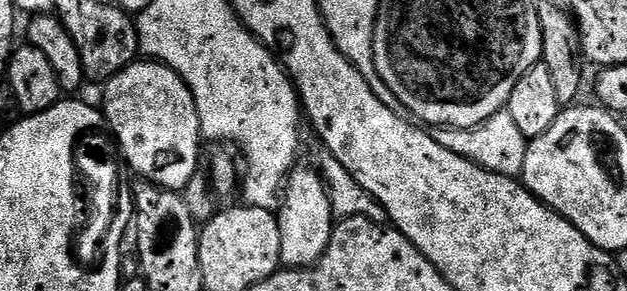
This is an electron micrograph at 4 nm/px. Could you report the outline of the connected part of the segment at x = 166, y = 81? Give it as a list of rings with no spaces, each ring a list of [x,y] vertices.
[[[136,59],[116,77],[105,82],[101,112],[119,142],[119,150],[127,160],[127,167],[136,178],[152,181],[163,189],[186,190],[187,184],[200,172],[199,169],[199,116],[189,87],[168,65],[150,59]]]

